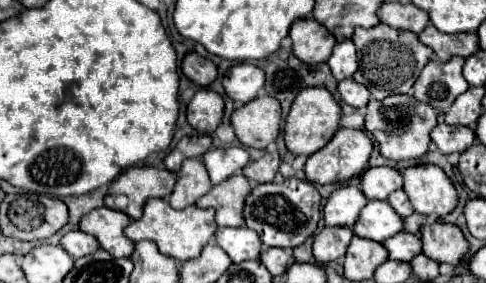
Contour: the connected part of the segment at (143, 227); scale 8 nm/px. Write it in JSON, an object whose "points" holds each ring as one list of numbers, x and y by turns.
{"points":[[150,198,144,204,144,214,140,220,134,220,130,226,126,226,126,236,132,242,140,242,140,240,152,240,156,242,158,250,166,256,172,256,180,262,186,260,194,260,202,246,206,246,214,232,218,230,216,222,214,222,214,208,196,208,196,206,188,206,184,210,174,210,166,200,162,198]]}

